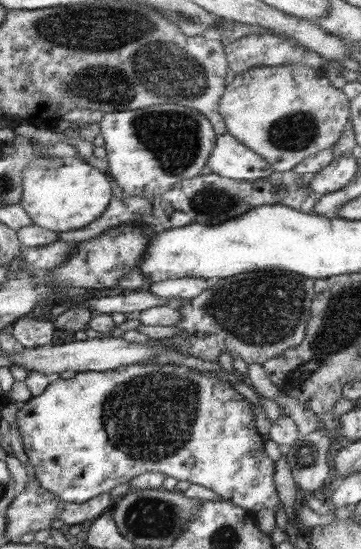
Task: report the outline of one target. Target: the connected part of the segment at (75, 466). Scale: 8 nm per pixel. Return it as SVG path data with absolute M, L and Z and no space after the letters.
M185 362L170 363L158 366L158 364L136 364L122 366L105 372L77 372L76 376L70 379L55 377L50 385L39 396L32 396L22 408L16 413L16 425L22 443L24 453L28 456L29 462L34 467L36 479L49 490L50 495L61 497L70 503L84 503L94 497L109 493L111 489L134 480L134 477L141 476L145 472L162 473L162 476L176 478L179 481L188 481L191 484L203 485L213 489L220 494L222 499L233 502L234 505L242 506L244 509L251 510L253 513L261 509L271 509L276 512L278 494L274 485L274 461L264 453L264 439L252 425L252 404L236 391L228 382L216 380L216 378L204 376L197 370L189 368Z

